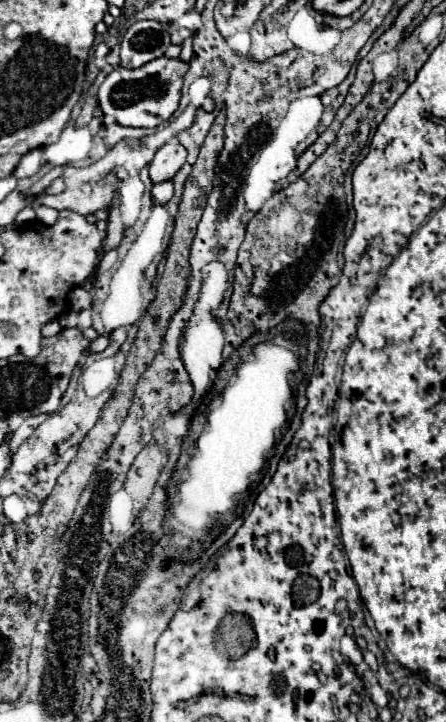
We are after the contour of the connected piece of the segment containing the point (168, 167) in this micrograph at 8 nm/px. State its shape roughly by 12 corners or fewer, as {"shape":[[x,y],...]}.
{"shape":[[172,140],[152,164],[150,180],[172,180],[186,162],[186,148]]}

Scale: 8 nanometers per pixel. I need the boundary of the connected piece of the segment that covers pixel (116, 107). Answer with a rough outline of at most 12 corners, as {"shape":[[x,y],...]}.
{"shape":[[188,64],[116,68],[100,108],[122,126],[156,128],[178,108]]}

